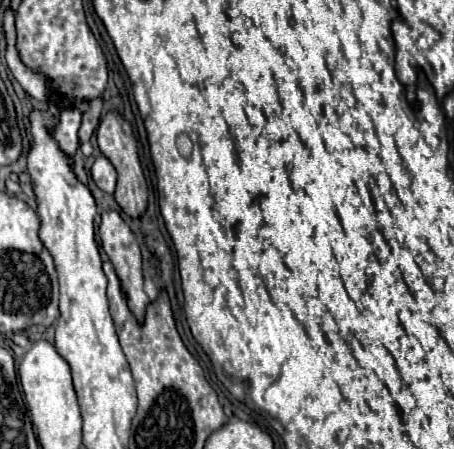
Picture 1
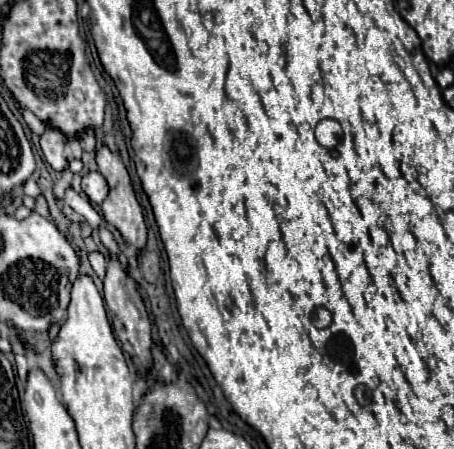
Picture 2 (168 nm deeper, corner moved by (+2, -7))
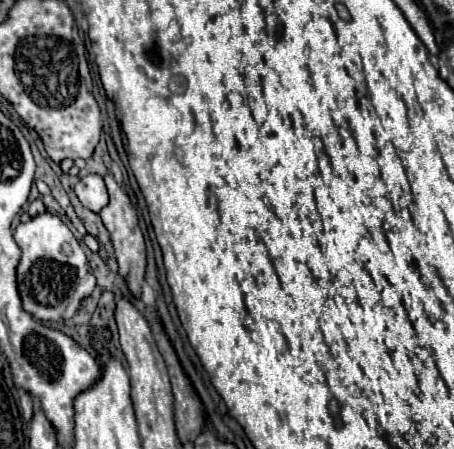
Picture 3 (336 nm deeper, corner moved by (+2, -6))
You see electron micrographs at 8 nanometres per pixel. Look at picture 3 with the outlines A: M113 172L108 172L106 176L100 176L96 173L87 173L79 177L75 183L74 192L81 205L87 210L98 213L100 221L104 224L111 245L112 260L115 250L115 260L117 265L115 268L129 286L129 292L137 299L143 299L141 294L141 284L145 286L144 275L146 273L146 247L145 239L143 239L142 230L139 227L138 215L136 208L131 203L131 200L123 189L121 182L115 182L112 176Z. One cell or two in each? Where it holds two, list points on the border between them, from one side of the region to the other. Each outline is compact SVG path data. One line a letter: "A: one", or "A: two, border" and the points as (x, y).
A: two, border (104, 176), (103, 180), (108, 202), (100, 210), (100, 213)

